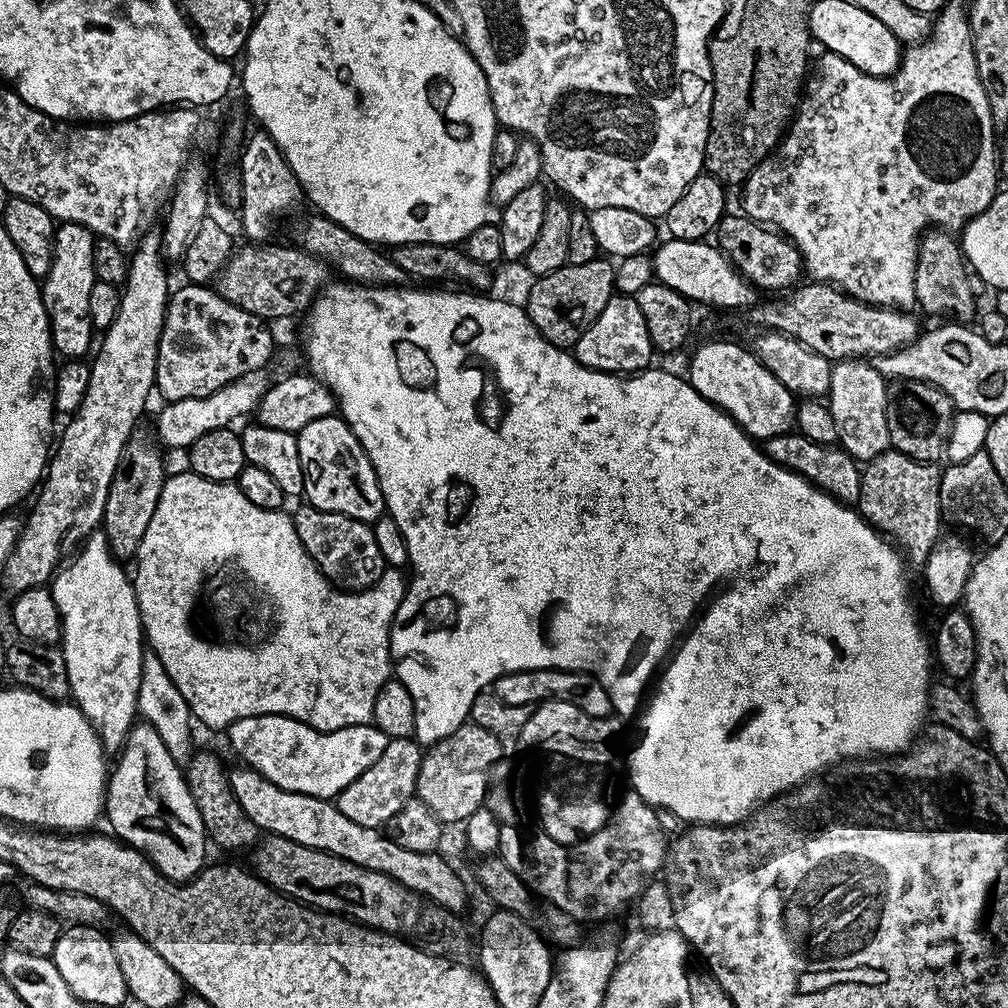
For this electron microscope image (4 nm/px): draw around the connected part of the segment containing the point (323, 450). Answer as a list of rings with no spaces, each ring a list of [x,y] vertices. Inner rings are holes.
[[[336,414],[318,418],[318,422],[310,422],[310,426],[302,426],[296,441],[298,442],[298,458],[302,462],[304,475],[304,496],[311,507],[318,510],[330,510],[334,514],[346,514],[350,518],[365,522],[375,522],[378,517],[385,515],[384,495],[374,466],[344,419]]]

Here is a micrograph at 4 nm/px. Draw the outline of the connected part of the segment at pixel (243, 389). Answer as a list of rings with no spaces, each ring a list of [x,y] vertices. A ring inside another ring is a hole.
[[[263,371],[252,372],[241,380],[230,382],[222,386],[222,390],[214,390],[214,394],[206,394],[202,398],[186,398],[165,403],[160,417],[156,420],[156,432],[154,436],[165,449],[180,448],[187,450],[194,441],[202,438],[210,430],[218,430],[235,425],[239,416],[251,417],[260,404],[260,399],[268,389],[269,381],[264,380]]]

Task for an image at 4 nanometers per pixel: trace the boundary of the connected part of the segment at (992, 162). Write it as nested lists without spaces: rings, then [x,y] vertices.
[[[950,2],[945,8],[935,17],[930,35],[922,40],[919,44],[914,44],[903,49],[900,58],[900,67],[897,68],[895,74],[891,78],[887,76],[868,76],[862,70],[858,70],[858,66],[854,66],[850,62],[846,62],[846,58],[841,56],[833,56],[824,54],[819,57],[820,61],[815,61],[814,67],[811,69],[810,75],[807,77],[806,83],[802,89],[802,95],[798,101],[798,107],[794,113],[794,119],[791,121],[790,127],[787,129],[786,135],[781,139],[780,143],[773,148],[772,153],[761,162],[758,167],[750,175],[742,185],[744,191],[744,208],[743,215],[750,217],[752,220],[757,220],[760,224],[771,226],[775,231],[785,235],[795,244],[800,256],[804,259],[803,271],[808,272],[813,281],[823,282],[825,284],[834,284],[837,288],[845,291],[848,295],[855,297],[856,300],[861,300],[863,304],[873,306],[889,306],[896,307],[901,310],[908,310],[916,304],[916,291],[914,290],[914,274],[916,273],[916,255],[920,249],[920,238],[931,226],[936,230],[960,230],[969,220],[973,220],[978,214],[982,214],[982,210],[986,210],[986,206],[990,206],[990,202],[995,198],[998,191],[998,143],[996,144],[997,129],[992,122],[990,114],[990,102],[986,98],[986,90],[982,90],[982,82],[978,74],[978,66],[976,65],[976,55],[974,54],[974,42],[972,41],[972,27],[968,25],[968,14],[965,5],[962,3]]]

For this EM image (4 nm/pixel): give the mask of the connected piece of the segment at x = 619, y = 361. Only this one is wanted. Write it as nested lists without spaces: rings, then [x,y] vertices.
[[[614,294],[610,302],[606,302],[606,310],[602,310],[586,334],[578,338],[574,355],[579,364],[599,372],[631,374],[643,372],[649,367],[653,363],[654,349],[646,330],[646,318],[642,318],[642,310],[638,310],[636,298]]]

